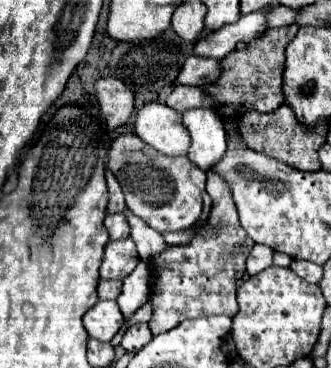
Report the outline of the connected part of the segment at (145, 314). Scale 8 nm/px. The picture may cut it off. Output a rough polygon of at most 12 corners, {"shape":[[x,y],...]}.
{"shape":[[153,304],[141,306],[129,324],[149,322],[153,314]]}

